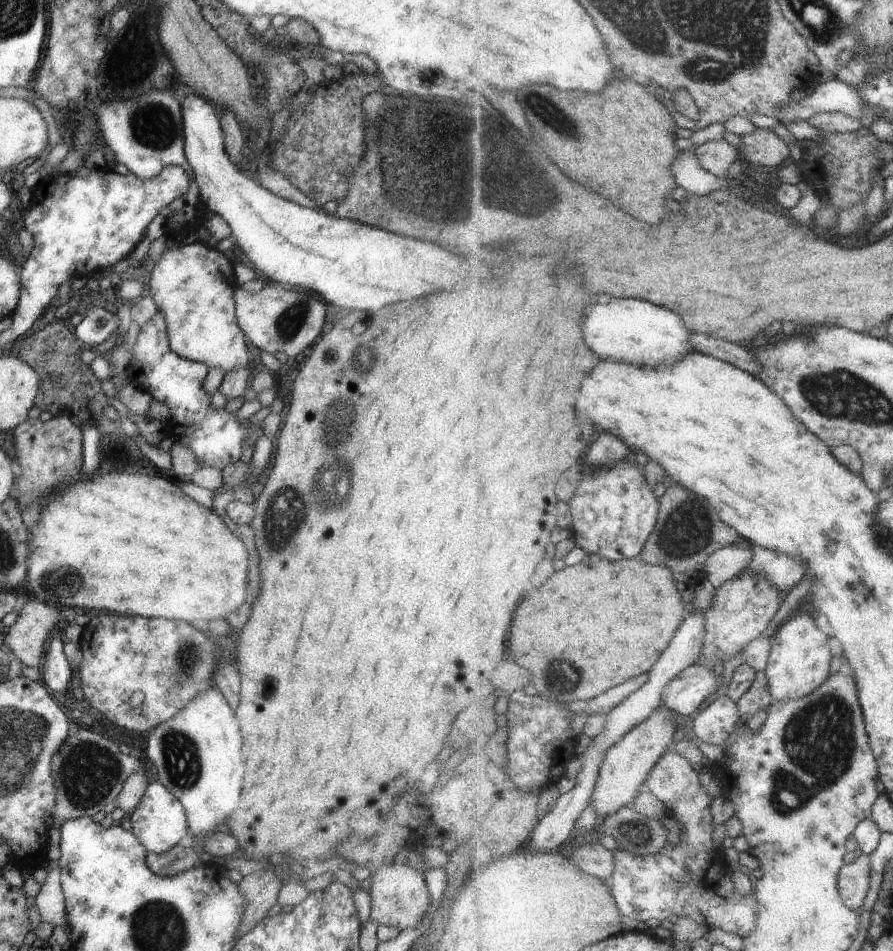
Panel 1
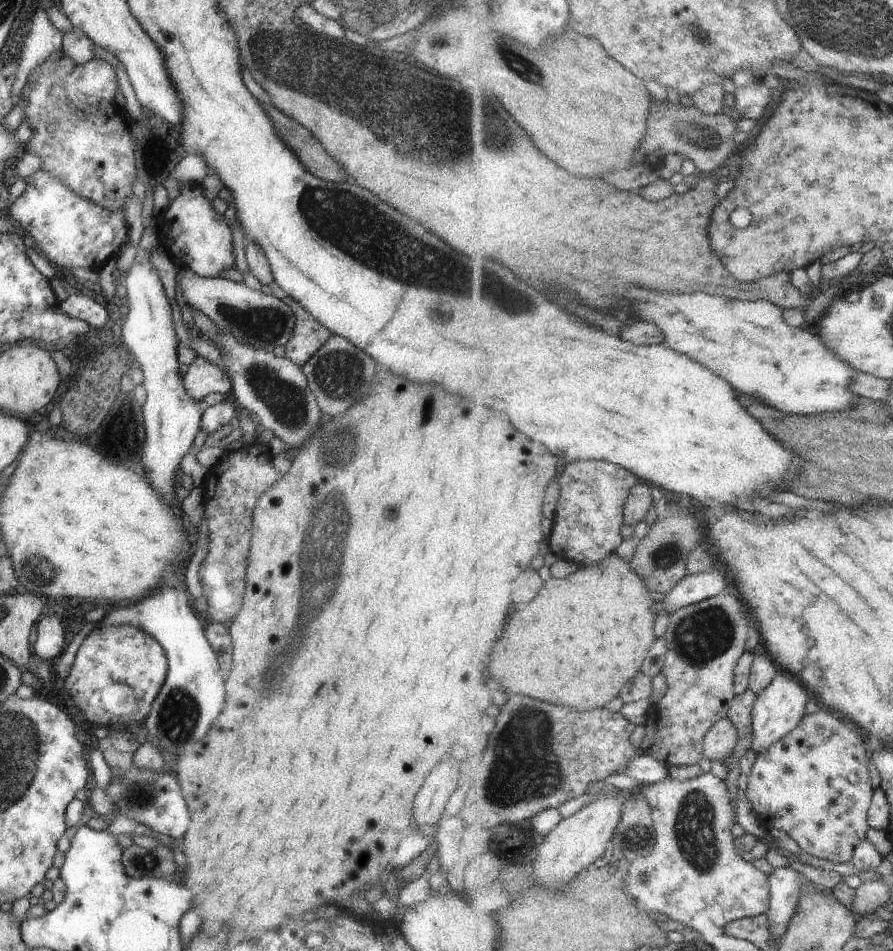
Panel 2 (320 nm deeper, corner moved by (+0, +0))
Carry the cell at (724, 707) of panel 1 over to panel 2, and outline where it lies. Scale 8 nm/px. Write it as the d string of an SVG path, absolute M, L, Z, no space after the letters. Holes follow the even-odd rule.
M731 719L716 722L707 733L704 742L704 756L710 762L725 765L726 761L734 756L738 740L738 727L731 722Z

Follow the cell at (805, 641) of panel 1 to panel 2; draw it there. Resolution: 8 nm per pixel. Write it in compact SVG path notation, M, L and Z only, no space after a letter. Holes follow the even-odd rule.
M779 670L775 680L757 698L752 710L752 752L755 756L768 751L775 743L791 734L806 715L809 691L790 673Z

